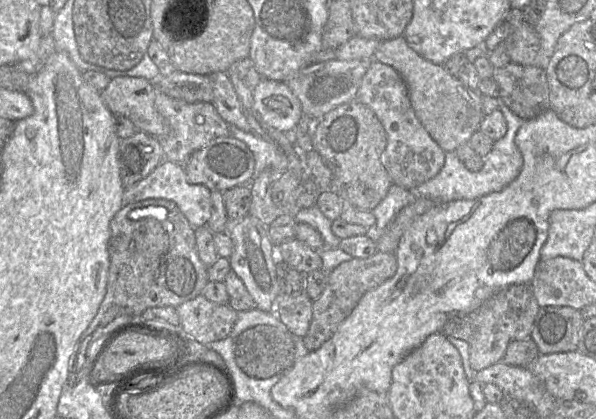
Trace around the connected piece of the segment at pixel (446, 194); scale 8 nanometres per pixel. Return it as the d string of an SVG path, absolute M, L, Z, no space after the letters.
M482 96L482 104L485 115L494 110L499 110L507 123L505 136L494 142L491 151L484 157L482 169L477 172L469 171L454 151L446 152L445 163L440 172L432 179L409 190L415 196L433 200L437 203L447 203L455 200L473 200L490 193L499 192L517 178L523 165L523 158L515 143L515 137L524 120L511 112L499 98Z

